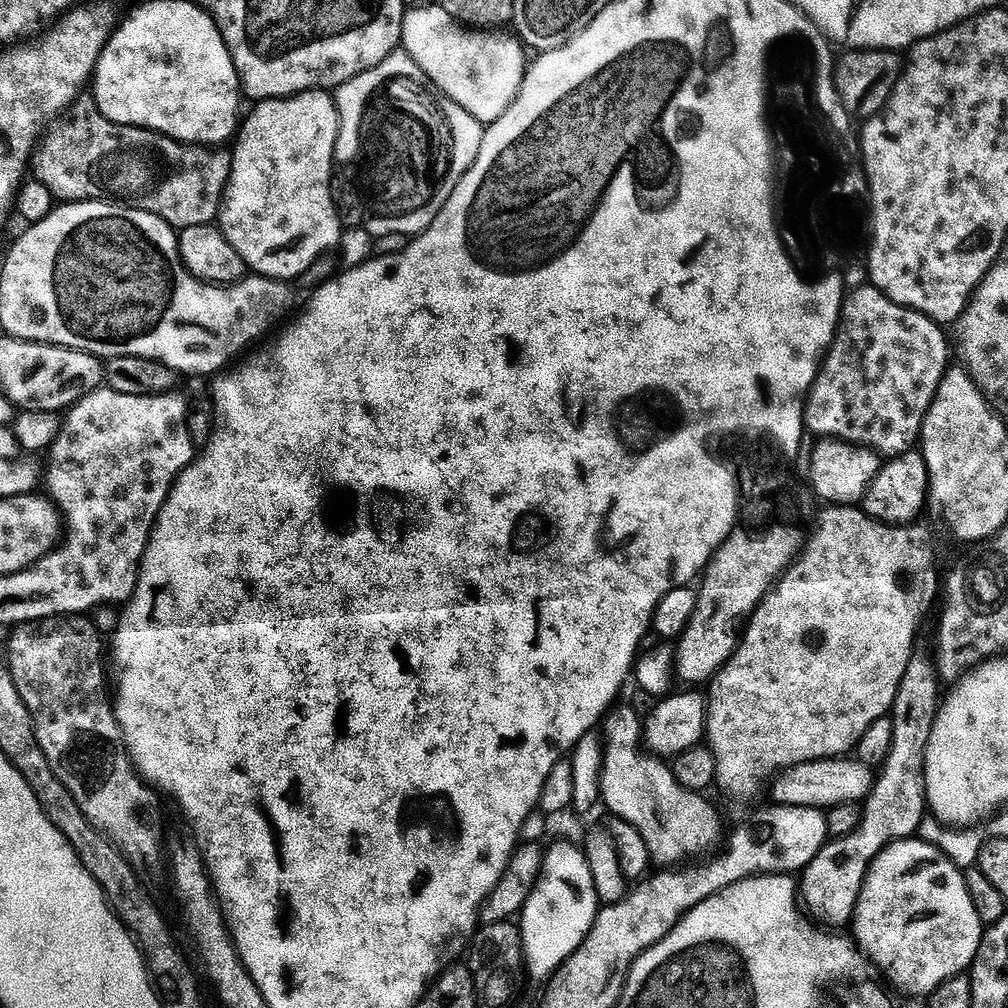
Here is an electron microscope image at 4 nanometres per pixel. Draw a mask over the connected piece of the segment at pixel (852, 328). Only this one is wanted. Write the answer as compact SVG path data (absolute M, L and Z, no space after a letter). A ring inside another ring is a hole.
M865 286L856 288L847 293L844 298L844 305L840 311L840 325L836 328L836 337L832 340L832 345L828 347L827 353L821 363L820 372L816 375L815 382L812 383L812 391L806 397L806 428L812 432L816 438L833 438L835 440L847 440L849 443L870 447L875 451L891 458L901 456L904 452L913 451L920 440L920 431L924 425L924 415L928 413L928 408L936 396L936 391L940 388L940 383L944 380L944 375L950 368L948 363L948 340L944 337L945 329L931 320L929 316L924 316L920 312L915 312L909 308L904 308L901 304L894 303L882 290Z

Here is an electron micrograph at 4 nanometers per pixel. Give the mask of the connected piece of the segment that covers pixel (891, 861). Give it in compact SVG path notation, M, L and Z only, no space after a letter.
M919 838L896 840L874 857L850 925L855 947L863 953L869 965L872 963L881 968L885 978L902 995L924 998L931 997L941 984L971 969L985 929L978 918L978 910L974 910L974 902L970 902L970 890L966 890L963 871L946 853Z

